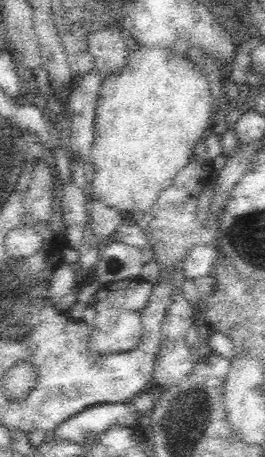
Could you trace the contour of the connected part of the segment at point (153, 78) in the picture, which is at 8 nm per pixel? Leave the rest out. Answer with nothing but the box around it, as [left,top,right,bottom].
[89,46,221,216]

